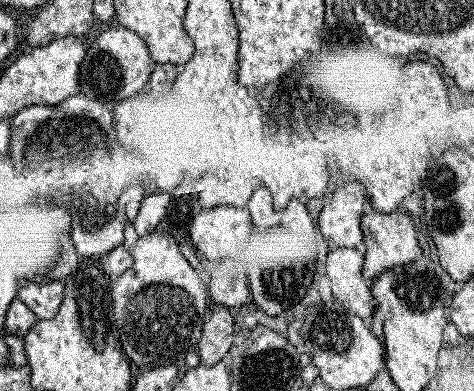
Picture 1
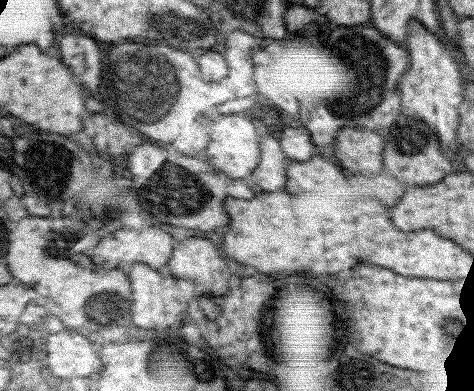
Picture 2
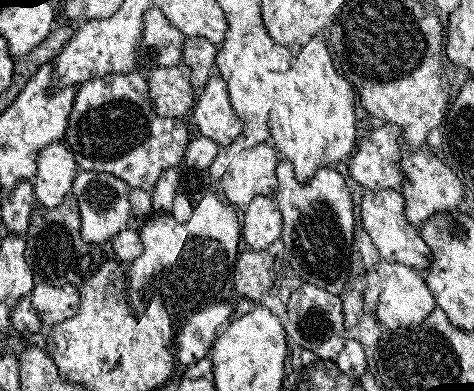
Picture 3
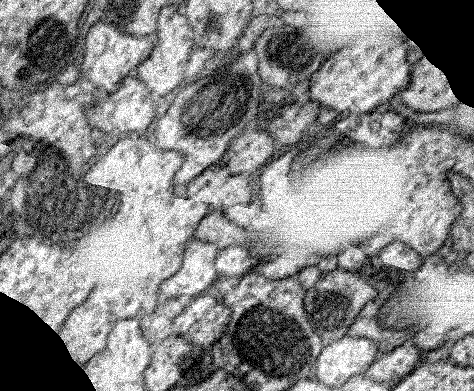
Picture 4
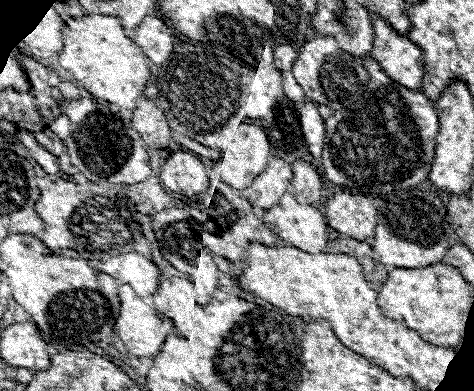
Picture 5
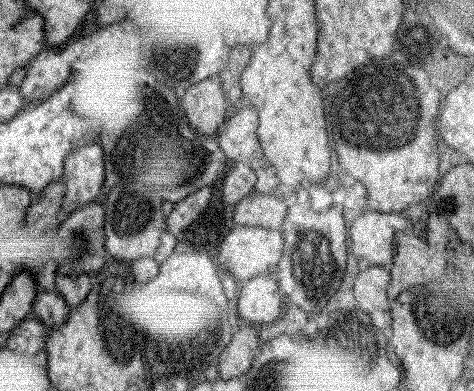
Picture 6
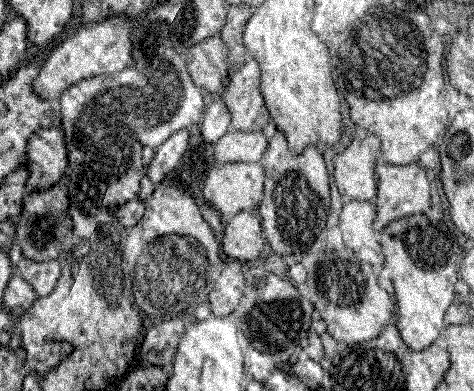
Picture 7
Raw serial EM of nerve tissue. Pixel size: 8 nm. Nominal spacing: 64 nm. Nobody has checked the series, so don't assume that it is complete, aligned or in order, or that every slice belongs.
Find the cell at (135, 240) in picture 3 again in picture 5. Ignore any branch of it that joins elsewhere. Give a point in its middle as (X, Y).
(284, 55)

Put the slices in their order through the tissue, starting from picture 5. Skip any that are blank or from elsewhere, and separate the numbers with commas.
5, 6, 7, 1, 2, 4, 3

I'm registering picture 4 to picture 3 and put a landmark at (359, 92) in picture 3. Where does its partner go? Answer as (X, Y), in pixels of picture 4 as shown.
(82, 161)

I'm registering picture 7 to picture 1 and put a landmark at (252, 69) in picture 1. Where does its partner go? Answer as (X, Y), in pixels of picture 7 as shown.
(327, 16)

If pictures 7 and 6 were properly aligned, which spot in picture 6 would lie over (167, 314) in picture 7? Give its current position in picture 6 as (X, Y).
(177, 368)

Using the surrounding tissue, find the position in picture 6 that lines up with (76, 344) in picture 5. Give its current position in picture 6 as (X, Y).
(462, 298)

